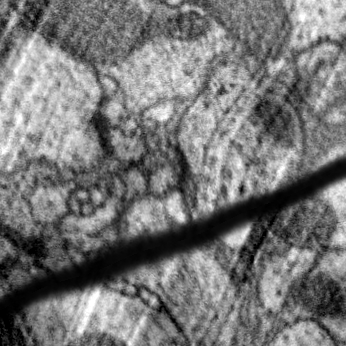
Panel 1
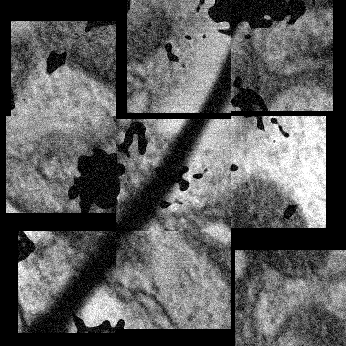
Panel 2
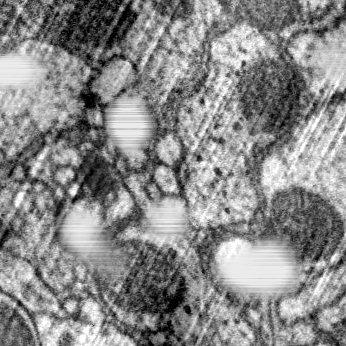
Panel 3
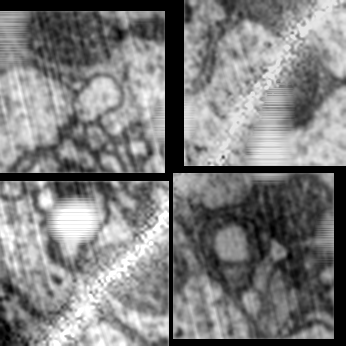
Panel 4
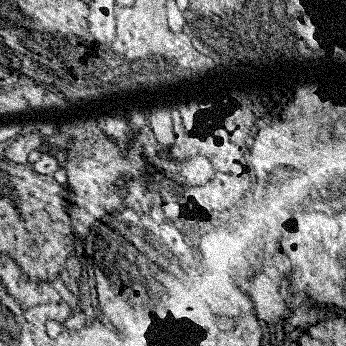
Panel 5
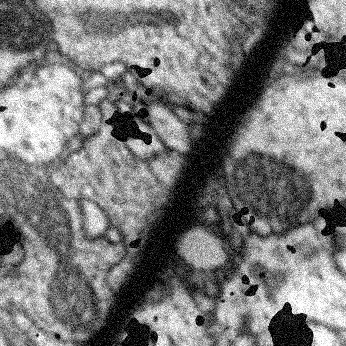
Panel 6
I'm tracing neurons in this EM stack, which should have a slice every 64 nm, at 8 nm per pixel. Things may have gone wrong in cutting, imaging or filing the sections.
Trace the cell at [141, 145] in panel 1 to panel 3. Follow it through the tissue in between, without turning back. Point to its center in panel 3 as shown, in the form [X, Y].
[95, 113]

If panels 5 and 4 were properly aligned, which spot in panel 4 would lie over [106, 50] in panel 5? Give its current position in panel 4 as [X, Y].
[96, 19]

